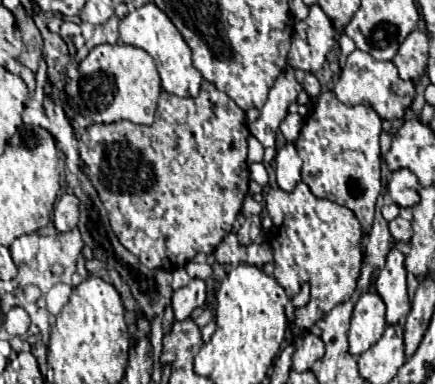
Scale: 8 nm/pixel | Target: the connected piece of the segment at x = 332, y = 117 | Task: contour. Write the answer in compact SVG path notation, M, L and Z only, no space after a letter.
M324 91L318 95L312 113L304 119L300 137L294 143L304 161L302 181L316 197L330 199L352 209L360 219L364 233L372 227L374 205L382 190L382 154L378 143L381 132L382 119L372 107L348 107L340 103L332 91Z

